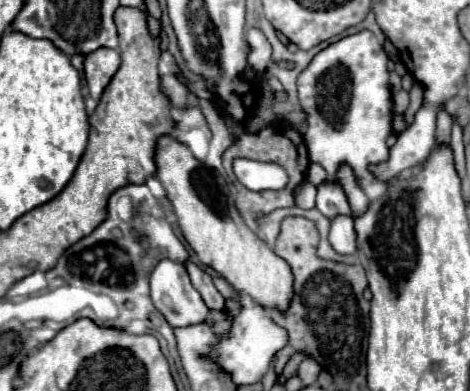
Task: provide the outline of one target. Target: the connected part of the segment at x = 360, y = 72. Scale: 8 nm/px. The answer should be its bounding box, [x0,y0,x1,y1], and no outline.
[298,30,394,184]

